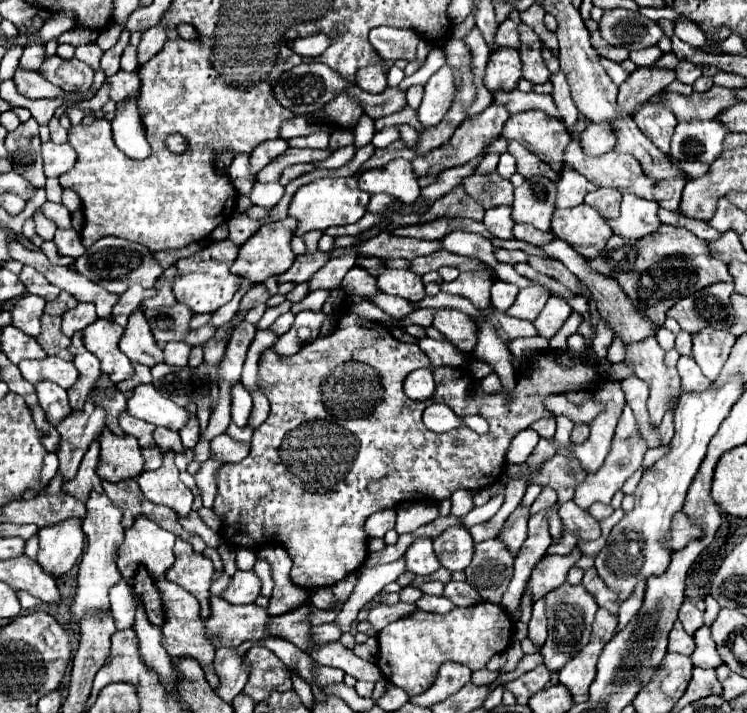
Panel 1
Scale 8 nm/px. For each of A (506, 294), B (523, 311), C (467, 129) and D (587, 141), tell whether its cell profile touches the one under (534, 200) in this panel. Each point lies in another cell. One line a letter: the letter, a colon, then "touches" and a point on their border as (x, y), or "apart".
A: apart
B: apart
C: apart
D: apart

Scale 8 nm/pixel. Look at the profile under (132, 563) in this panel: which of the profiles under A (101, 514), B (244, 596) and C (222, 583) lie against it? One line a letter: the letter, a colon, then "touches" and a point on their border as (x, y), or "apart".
A: touches (117, 555)
B: apart
C: apart

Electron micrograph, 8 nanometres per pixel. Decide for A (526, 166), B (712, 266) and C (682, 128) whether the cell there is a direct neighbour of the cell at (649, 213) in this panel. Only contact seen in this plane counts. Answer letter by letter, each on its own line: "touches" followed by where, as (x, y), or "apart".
A: apart
B: touches (638, 238)
C: apart

